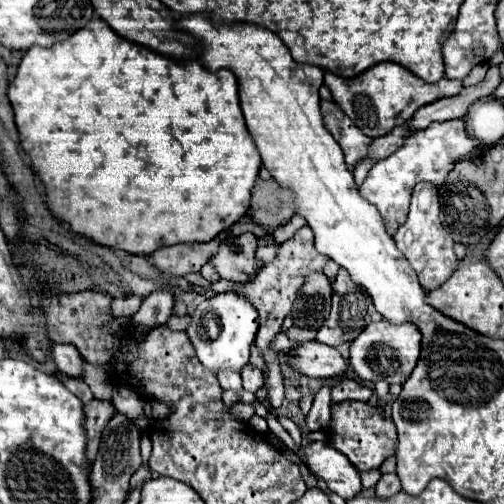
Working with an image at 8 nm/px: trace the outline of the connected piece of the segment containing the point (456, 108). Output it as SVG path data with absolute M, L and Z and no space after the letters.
M490 66L486 78L480 84L474 84L470 88L464 88L460 94L450 96L450 98L442 98L436 100L432 104L426 104L422 108L418 108L414 112L414 116L410 118L410 134L428 128L432 122L446 122L446 120L454 120L454 118L464 118L468 108L480 100L480 98L488 98L494 94L494 90L498 88L498 84L502 82L500 70L498 66Z

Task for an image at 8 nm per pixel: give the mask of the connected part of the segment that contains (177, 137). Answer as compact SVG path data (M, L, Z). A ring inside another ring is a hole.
M94 18L86 28L74 32L70 38L54 44L52 48L32 46L24 54L12 86L8 86L8 98L10 96L14 122L20 134L20 146L30 156L30 166L44 186L44 202L48 210L54 218L68 224L74 234L84 236L94 244L124 250L136 256L150 256L150 252L156 252L162 246L174 246L180 242L210 242L216 234L228 230L234 222L238 222L250 208L250 190L258 180L262 160L244 124L238 100L238 84L230 70L208 72L196 60L190 60L188 64L178 64L162 54L148 52L146 48L128 42L126 38L118 36L104 20Z

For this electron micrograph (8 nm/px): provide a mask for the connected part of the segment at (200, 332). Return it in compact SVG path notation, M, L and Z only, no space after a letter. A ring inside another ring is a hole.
M228 290L224 294L214 294L208 300L202 300L198 308L192 312L192 324L188 326L190 342L196 348L198 360L202 360L202 366L218 374L222 368L234 368L240 370L248 364L250 358L250 346L258 332L258 312L254 304L250 304L240 292ZM214 330L220 330L214 338Z

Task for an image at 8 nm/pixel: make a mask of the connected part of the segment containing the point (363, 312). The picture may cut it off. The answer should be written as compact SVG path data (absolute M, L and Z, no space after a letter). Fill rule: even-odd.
M338 270L338 274L334 278L330 278L330 286L332 286L332 312L326 320L326 326L322 326L316 334L318 342L328 344L328 346L340 346L344 342L352 342L370 322L382 320L382 316L374 308L368 292L364 288L356 286L346 270Z

